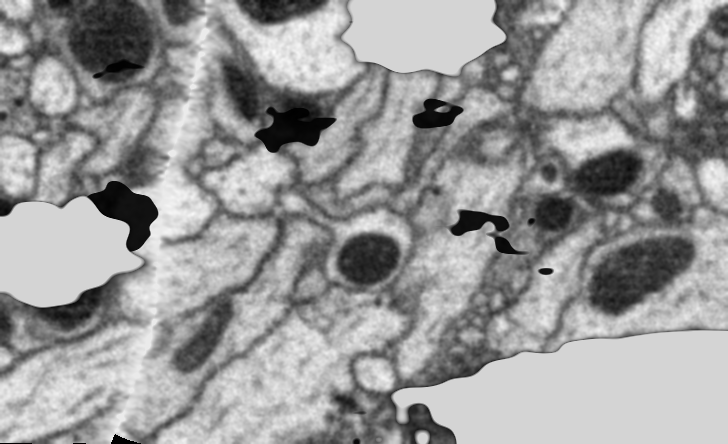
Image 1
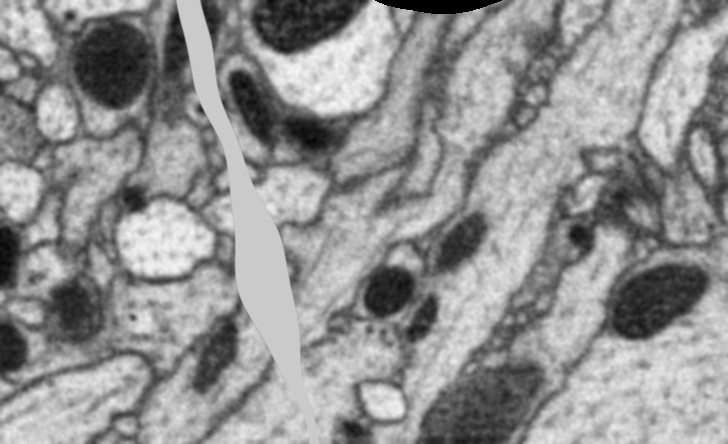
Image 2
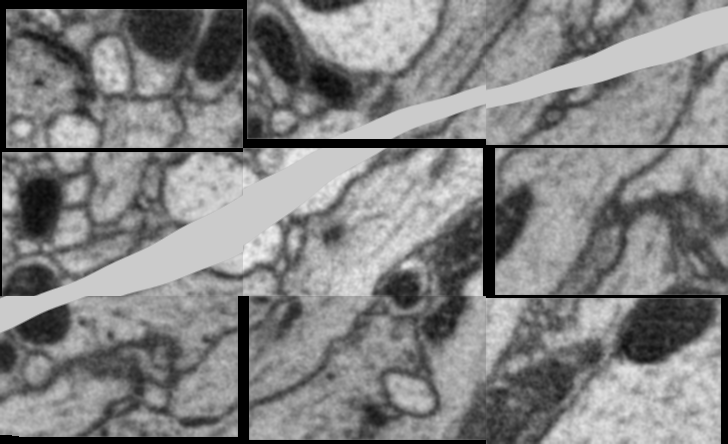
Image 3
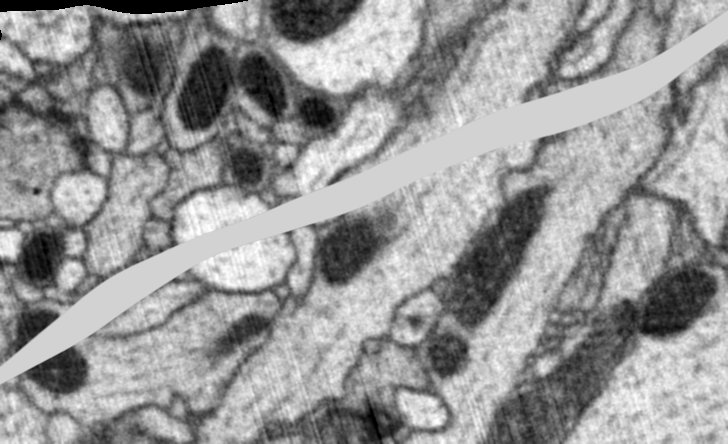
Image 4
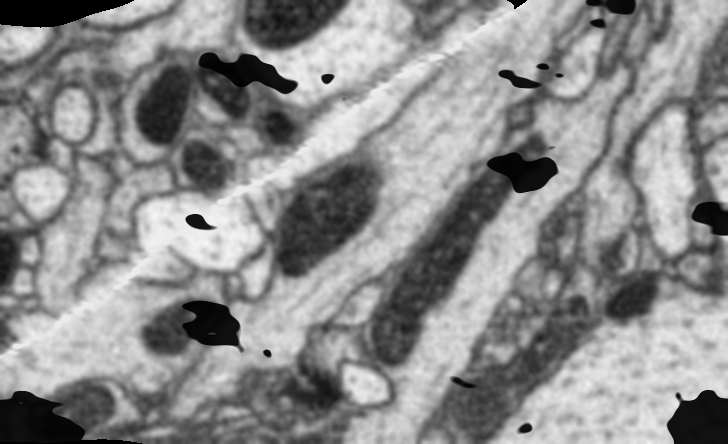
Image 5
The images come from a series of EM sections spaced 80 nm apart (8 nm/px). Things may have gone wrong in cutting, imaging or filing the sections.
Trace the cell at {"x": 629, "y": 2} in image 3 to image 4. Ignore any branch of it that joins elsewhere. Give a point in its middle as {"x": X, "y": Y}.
{"x": 600, "y": 3}

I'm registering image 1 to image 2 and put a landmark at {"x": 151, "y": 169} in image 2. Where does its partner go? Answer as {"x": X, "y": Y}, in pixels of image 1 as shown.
{"x": 152, "y": 145}

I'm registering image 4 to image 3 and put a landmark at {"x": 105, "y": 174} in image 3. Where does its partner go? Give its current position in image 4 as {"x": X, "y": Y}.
{"x": 109, "y": 223}

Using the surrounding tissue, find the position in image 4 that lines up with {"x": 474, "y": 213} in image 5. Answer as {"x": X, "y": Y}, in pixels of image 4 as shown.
{"x": 515, "y": 228}

